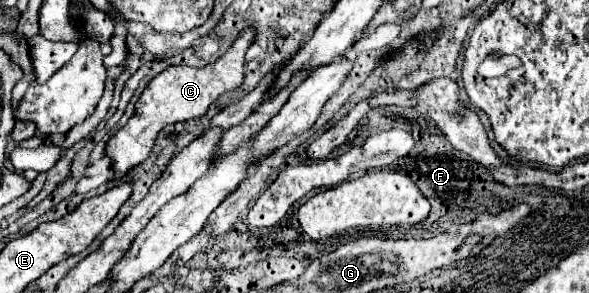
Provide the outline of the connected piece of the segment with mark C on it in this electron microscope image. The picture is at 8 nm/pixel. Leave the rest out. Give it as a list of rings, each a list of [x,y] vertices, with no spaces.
[[[247,26],[239,32],[237,40],[229,46],[229,50],[221,58],[217,58],[215,62],[211,62],[203,68],[193,68],[193,66],[183,66],[183,64],[169,66],[167,70],[163,70],[161,74],[157,74],[149,82],[149,86],[143,90],[141,98],[135,104],[135,114],[107,142],[105,154],[111,158],[115,180],[123,178],[133,166],[141,164],[149,156],[161,128],[165,128],[167,124],[183,122],[187,118],[203,116],[207,112],[207,108],[221,94],[235,90],[243,84],[243,80],[245,80],[245,54],[247,54],[253,38],[255,38],[255,30],[253,30],[253,26]]]

